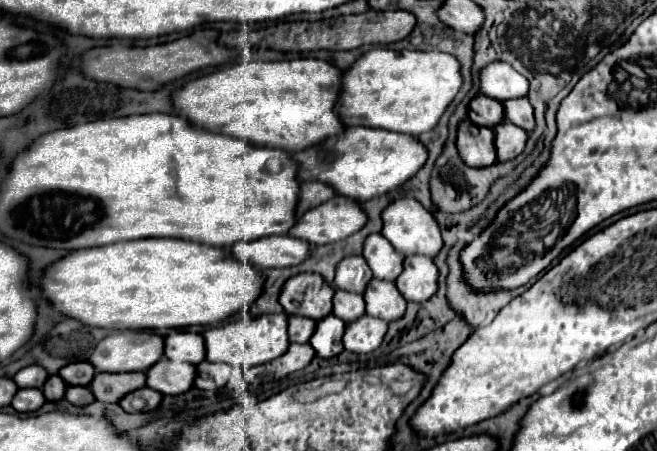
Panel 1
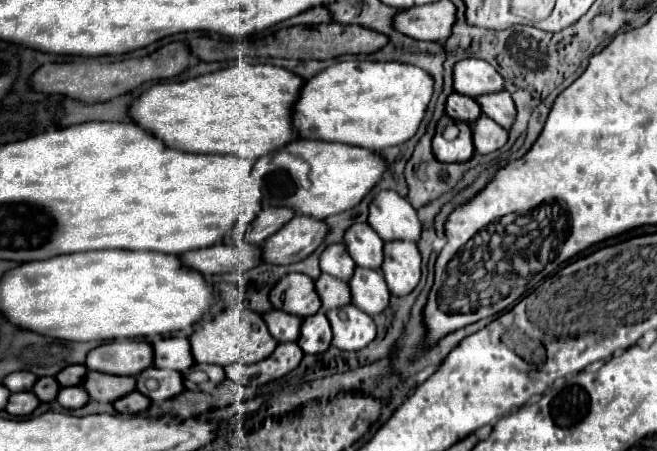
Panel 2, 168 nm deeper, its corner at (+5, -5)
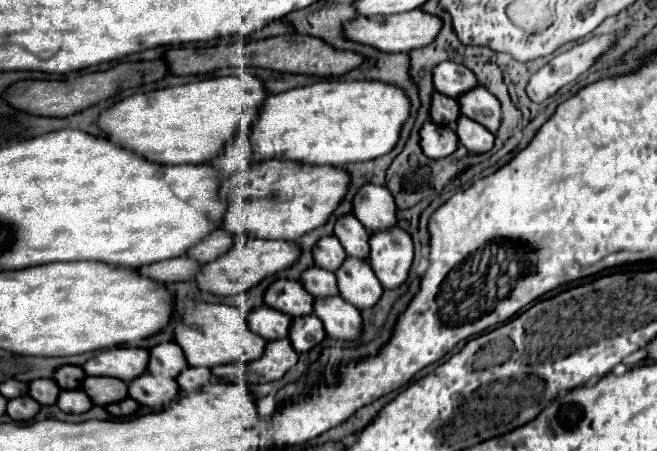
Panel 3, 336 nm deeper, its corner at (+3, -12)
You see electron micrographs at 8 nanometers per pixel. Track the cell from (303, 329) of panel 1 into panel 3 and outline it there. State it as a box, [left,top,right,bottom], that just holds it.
[247,306,293,342]

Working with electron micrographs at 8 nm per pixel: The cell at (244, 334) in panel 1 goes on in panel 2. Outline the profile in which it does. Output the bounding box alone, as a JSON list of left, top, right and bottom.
[189,303,277,367]

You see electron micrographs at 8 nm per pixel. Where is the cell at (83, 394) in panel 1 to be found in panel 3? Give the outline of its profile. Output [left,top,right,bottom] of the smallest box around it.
[57,390,93,414]

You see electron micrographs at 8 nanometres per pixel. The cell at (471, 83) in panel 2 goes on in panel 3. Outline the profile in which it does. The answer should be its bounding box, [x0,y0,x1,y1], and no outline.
[433,62,479,98]

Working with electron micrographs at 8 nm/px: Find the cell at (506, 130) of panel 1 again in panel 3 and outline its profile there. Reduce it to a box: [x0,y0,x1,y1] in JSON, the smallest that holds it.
[455,116,495,154]

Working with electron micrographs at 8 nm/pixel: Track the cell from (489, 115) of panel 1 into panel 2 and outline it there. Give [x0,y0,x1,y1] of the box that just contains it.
[445,93,481,123]

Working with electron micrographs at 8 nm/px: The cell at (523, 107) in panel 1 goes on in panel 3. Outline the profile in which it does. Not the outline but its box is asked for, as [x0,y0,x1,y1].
[459,86,501,132]

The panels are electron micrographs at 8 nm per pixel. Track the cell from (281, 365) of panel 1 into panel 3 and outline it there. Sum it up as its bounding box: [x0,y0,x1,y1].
[247,338,297,384]

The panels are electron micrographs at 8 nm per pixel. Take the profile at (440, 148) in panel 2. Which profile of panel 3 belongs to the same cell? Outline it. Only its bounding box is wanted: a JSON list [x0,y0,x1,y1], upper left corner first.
[421,120,459,160]

